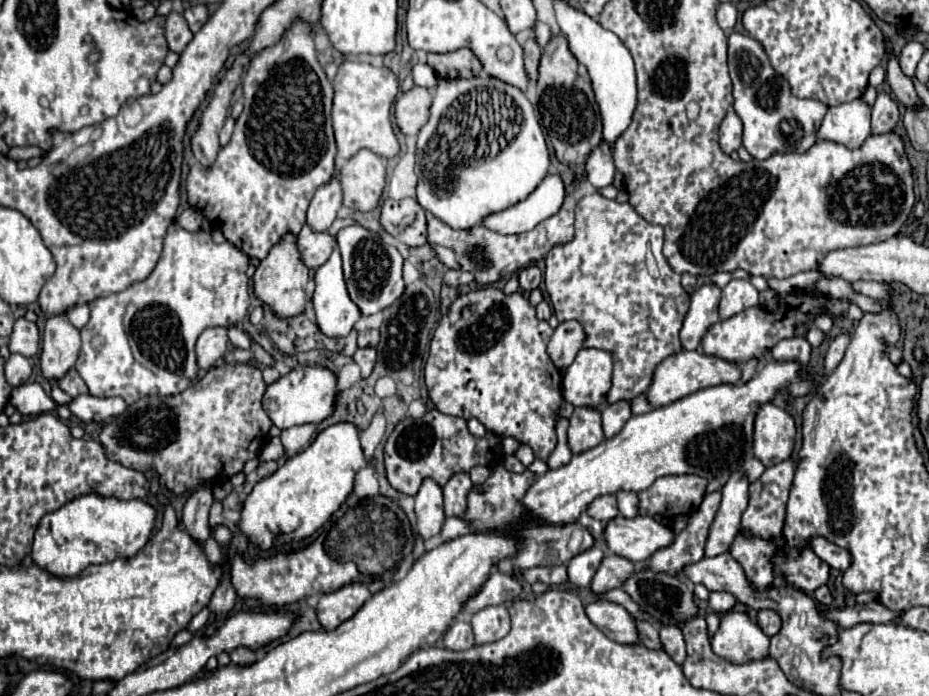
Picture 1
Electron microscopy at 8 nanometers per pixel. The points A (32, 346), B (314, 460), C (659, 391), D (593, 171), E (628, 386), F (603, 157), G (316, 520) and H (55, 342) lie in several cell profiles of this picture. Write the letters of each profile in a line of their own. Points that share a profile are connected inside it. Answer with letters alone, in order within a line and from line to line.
A
B G
C
D F
E
H

